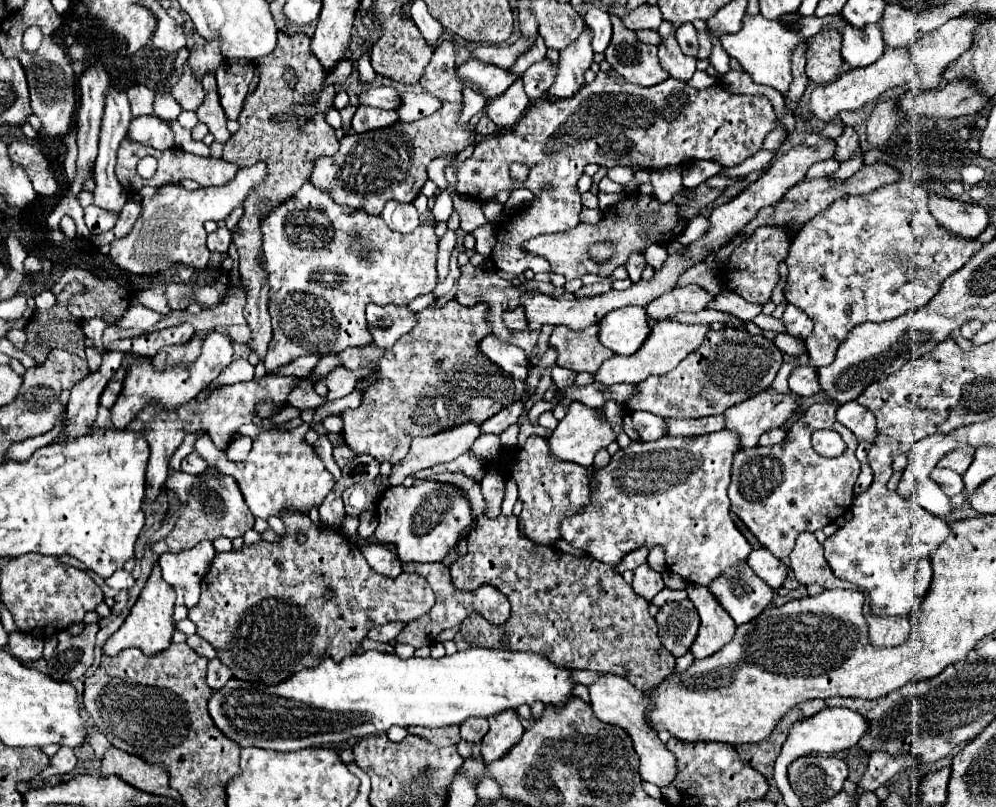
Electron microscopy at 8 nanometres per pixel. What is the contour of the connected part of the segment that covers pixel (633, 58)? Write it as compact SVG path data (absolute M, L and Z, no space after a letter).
M610 15L610 19L612 19L614 33L604 55L606 55L606 61L612 65L612 69L628 83L636 83L642 87L650 87L666 81L670 73L666 73L660 67L660 61L656 55L658 47L638 41L636 33L626 29L620 17Z

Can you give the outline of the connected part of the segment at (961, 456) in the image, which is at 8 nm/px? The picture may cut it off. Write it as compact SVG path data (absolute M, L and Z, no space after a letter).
M964 447L964 449L956 449L956 451L950 451L946 453L936 467L946 467L946 469L952 469L956 473L964 473L968 467L970 467L970 461L972 461L972 455L974 455L974 449L972 447Z

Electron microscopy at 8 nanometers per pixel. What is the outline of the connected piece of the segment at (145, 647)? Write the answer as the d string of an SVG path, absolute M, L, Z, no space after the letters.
M154 565L150 579L146 581L146 587L140 595L140 599L136 601L136 605L132 607L130 615L126 617L126 621L122 623L122 627L104 643L104 653L106 655L118 655L122 649L128 647L136 647L146 655L154 655L154 653L162 653L162 649L166 649L172 643L172 609L174 609L174 599L176 593L174 589L162 579L162 573L158 569L158 565Z

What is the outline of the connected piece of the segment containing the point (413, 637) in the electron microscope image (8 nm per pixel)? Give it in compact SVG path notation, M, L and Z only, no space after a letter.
M403 563L403 572L416 573L426 578L430 587L434 589L434 595L436 595L436 605L432 607L430 613L422 615L420 619L416 621L410 621L404 625L402 633L396 637L398 643L410 643L414 647L424 647L424 645L430 645L436 641L436 635L444 629L450 629L454 625L460 625L460 621L464 621L468 615L472 613L480 613L488 623L506 623L506 619L510 617L510 603L506 596L500 593L496 587L490 587L490 585L482 585L480 589L476 591L458 591L454 589L452 585L452 579L450 573L448 573L448 567L444 563Z

